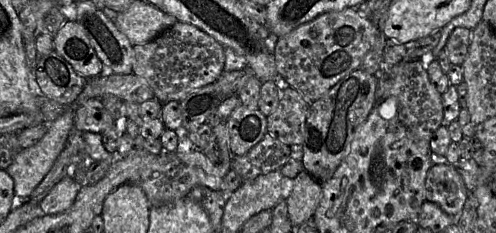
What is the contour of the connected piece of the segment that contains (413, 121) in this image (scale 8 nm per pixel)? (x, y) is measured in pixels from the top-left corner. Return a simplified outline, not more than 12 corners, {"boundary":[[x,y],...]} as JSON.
{"boundary":[[426,61],[379,78],[376,100],[394,97],[397,116],[430,142],[444,123],[442,94]]}

